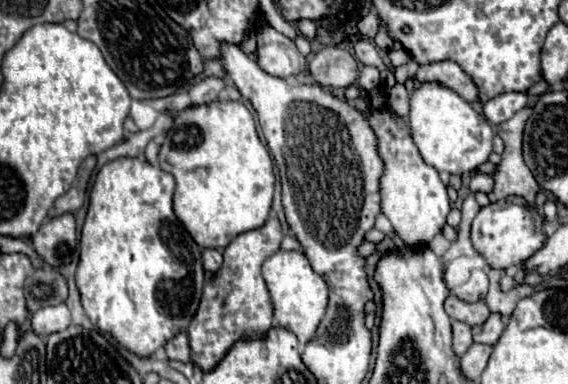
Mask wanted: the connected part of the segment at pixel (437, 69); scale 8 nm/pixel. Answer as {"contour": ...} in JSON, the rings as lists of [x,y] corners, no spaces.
{"contour":[[[451,60],[419,66],[419,72],[417,72],[415,78],[421,84],[437,82],[437,84],[441,84],[445,88],[455,90],[467,102],[477,102],[477,88],[475,88],[475,84],[469,80],[469,76],[465,76],[465,72],[461,72],[459,64],[453,64]]]}

